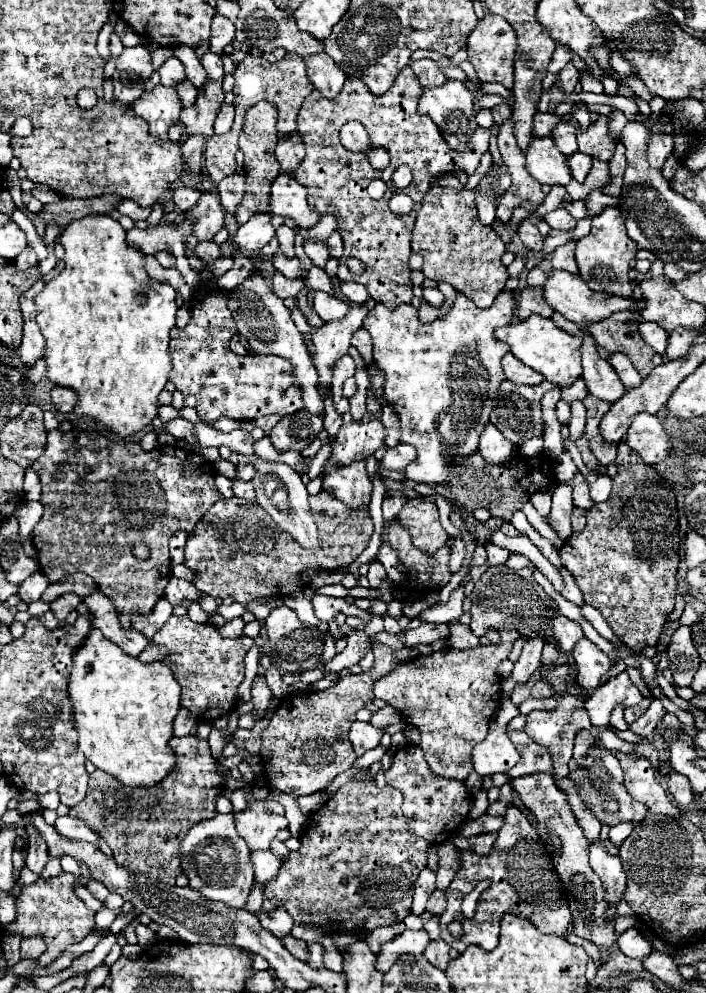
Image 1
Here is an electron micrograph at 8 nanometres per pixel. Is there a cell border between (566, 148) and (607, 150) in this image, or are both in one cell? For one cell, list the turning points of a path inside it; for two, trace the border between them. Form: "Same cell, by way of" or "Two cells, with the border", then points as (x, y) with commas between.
Two cells, with the border (560, 120), (570, 122), (570, 124), (574, 126), (574, 128), (576, 128), (576, 130), (578, 131), (578, 151)

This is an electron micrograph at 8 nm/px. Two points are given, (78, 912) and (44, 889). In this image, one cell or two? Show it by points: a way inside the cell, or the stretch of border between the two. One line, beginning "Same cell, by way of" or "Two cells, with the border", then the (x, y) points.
Same cell, by way of (70, 908)

